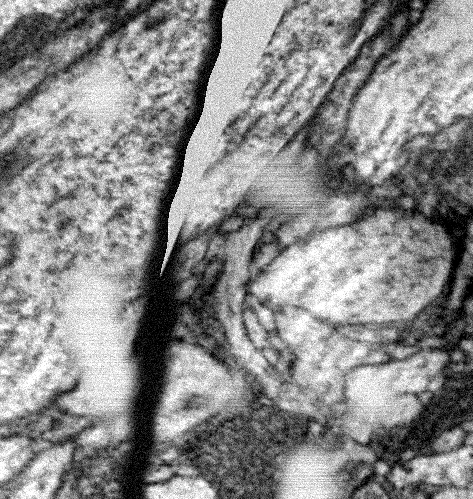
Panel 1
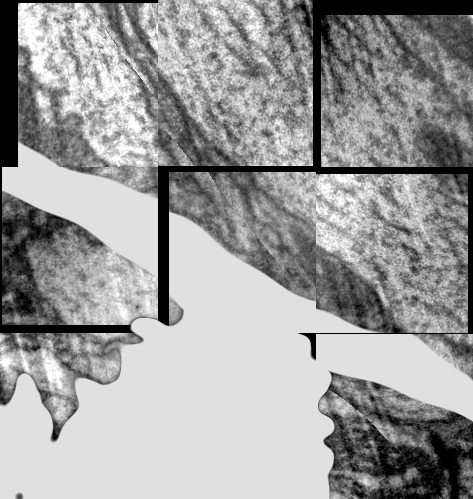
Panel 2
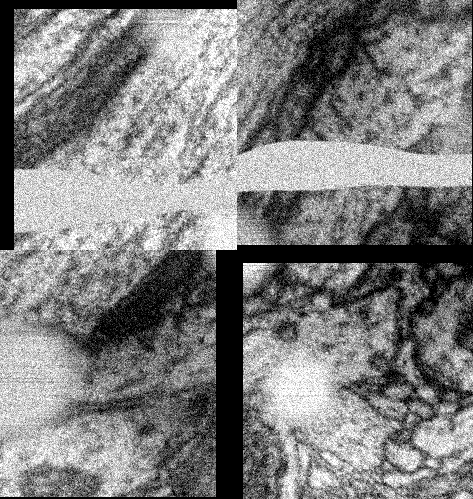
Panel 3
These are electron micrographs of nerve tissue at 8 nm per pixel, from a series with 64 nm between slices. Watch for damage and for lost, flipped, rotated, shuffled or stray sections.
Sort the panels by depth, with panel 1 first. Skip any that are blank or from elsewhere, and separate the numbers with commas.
1, 2, 3

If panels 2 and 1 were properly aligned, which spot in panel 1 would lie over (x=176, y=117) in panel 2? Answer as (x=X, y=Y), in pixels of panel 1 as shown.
(x=328, y=108)

